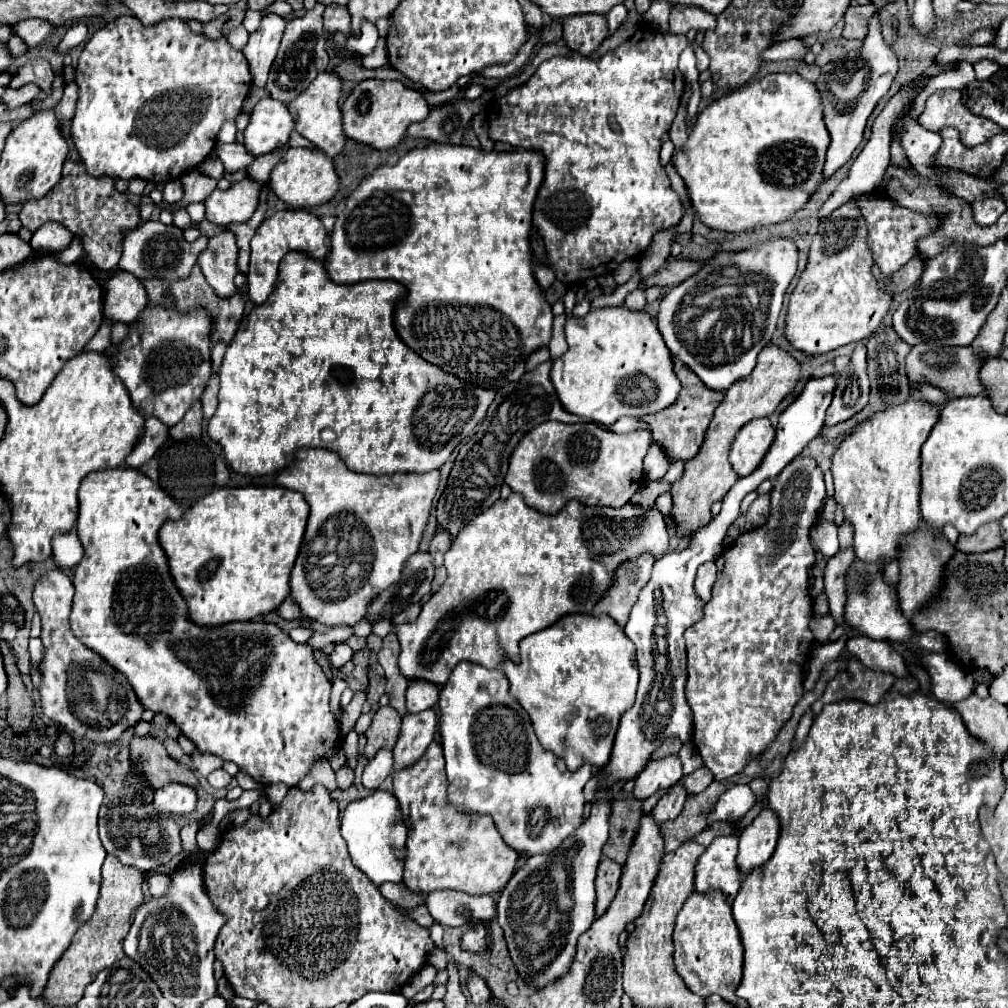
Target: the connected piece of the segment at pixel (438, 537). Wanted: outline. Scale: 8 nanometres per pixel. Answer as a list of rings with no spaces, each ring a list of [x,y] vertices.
[[[438,531],[438,533],[434,535],[434,539],[430,541],[428,551],[432,553],[432,563],[434,563],[436,567],[442,565],[444,553],[450,549],[450,545],[452,545],[452,539],[450,539],[450,535],[448,535],[446,531]]]

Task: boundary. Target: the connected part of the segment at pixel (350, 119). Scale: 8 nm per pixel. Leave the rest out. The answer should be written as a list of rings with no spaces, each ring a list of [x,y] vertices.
[[[366,79],[360,81],[350,95],[342,103],[342,129],[344,137],[354,139],[372,149],[392,149],[396,147],[410,123],[424,121],[430,113],[428,103],[422,93],[402,85],[400,81],[382,81],[382,79]]]

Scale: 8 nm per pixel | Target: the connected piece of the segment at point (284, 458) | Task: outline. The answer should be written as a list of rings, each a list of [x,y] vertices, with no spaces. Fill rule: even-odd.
[[[290,251],[284,261],[280,263],[278,279],[274,285],[274,291],[266,299],[264,305],[254,307],[240,323],[240,329],[234,337],[234,341],[228,345],[224,363],[220,369],[220,391],[218,391],[218,409],[208,421],[208,435],[218,441],[224,449],[224,455],[230,463],[230,467],[248,477],[262,477],[270,473],[278,473],[280,469],[288,467],[292,461],[292,453],[300,447],[328,447],[342,457],[348,469],[354,469],[358,473],[370,473],[370,475],[390,475],[390,473],[428,473],[434,469],[440,469],[454,447],[472,433],[472,429],[482,423],[486,409],[494,401],[496,391],[470,385],[466,381],[458,381],[458,377],[450,373],[442,373],[442,369],[430,365],[428,361],[422,361],[418,353],[414,353],[394,331],[394,305],[404,295],[404,287],[390,279],[374,279],[374,281],[358,281],[352,285],[338,285],[330,281],[324,265],[320,261],[314,261],[312,257]]]

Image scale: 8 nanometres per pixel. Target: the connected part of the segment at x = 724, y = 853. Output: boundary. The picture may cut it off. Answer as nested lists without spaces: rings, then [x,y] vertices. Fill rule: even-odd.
[[[716,837],[712,845],[700,855],[696,863],[696,891],[706,893],[710,889],[720,889],[728,903],[734,901],[742,875],[736,867],[736,853],[738,853],[738,837]]]

